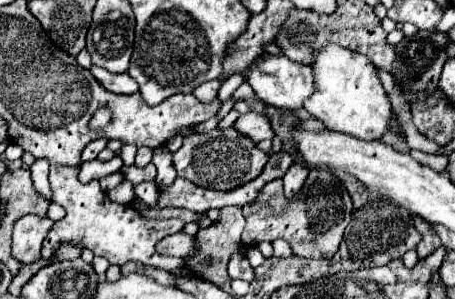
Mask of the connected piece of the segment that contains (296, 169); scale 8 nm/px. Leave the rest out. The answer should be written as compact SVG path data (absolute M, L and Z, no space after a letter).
M293 163L293 165L287 169L287 173L285 173L285 177L283 177L285 197L287 197L287 199L293 199L293 197L299 193L299 189L303 187L303 183L305 183L305 179L307 179L307 173L309 173L309 169L307 169L305 165L301 165L301 163Z

